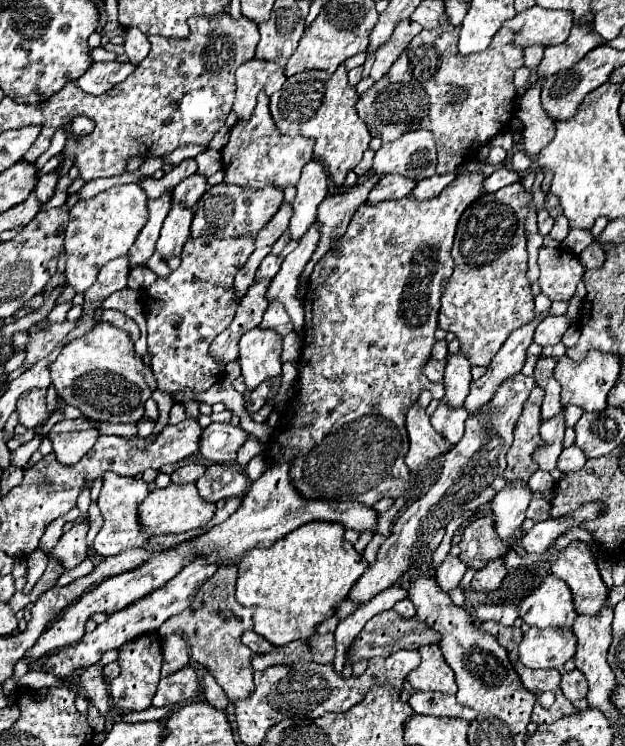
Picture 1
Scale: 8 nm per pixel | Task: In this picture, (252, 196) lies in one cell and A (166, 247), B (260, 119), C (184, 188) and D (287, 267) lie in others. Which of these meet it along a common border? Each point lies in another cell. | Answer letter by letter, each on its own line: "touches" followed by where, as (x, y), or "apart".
A: touches (190, 222)
B: touches (252, 188)
C: touches (200, 196)
D: apart

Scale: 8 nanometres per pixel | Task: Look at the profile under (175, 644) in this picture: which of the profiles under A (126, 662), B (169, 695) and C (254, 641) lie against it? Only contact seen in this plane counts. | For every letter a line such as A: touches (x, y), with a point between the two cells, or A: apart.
A: touches (162, 657)
B: touches (175, 672)
C: apart

